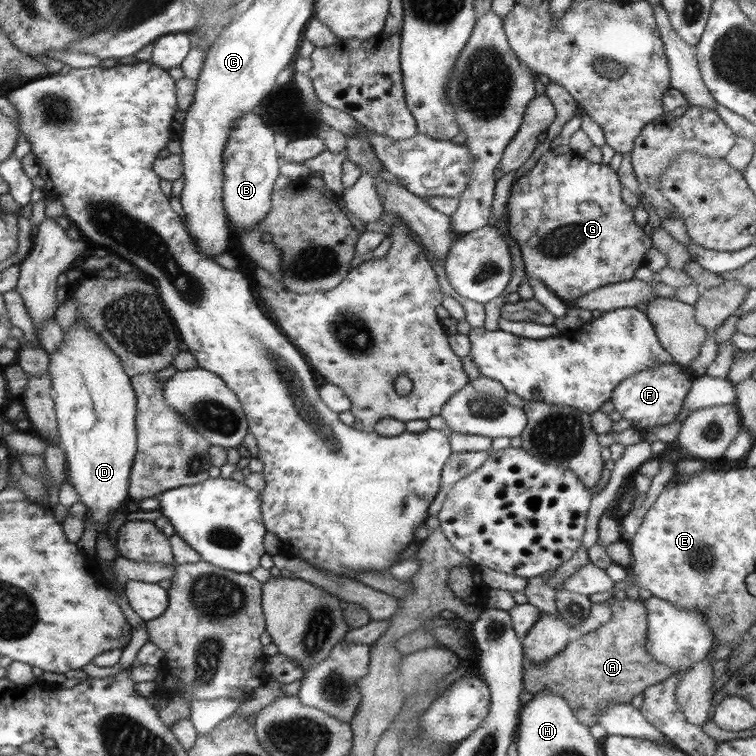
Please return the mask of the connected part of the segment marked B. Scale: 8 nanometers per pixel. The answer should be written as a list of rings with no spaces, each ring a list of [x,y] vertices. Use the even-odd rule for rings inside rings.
[[[252,112],[243,114],[232,125],[224,148],[224,205],[235,235],[241,230],[251,230],[265,218],[271,206],[271,186],[277,172],[277,154],[273,150],[273,132],[259,116]]]

